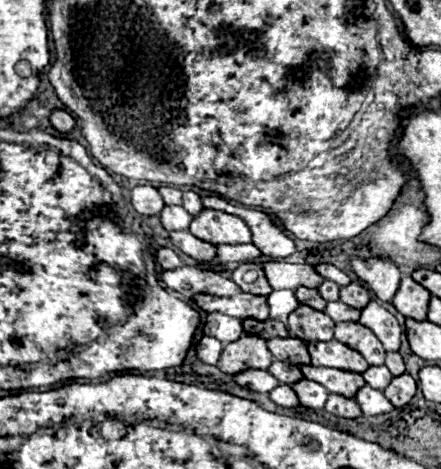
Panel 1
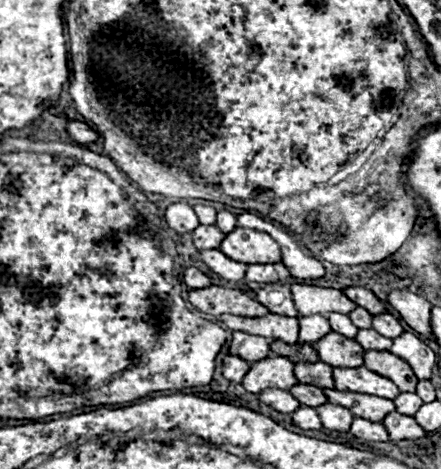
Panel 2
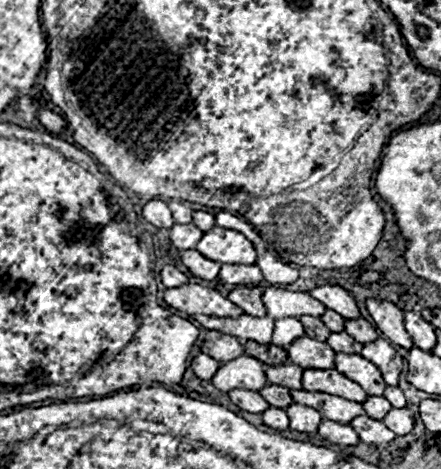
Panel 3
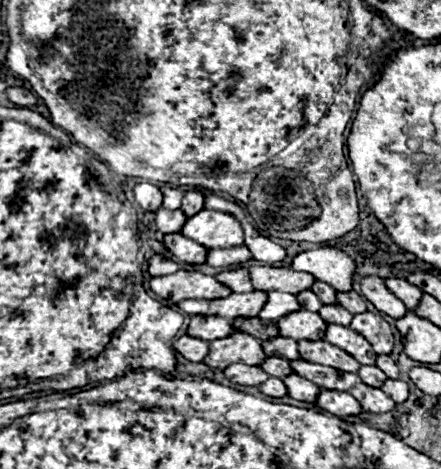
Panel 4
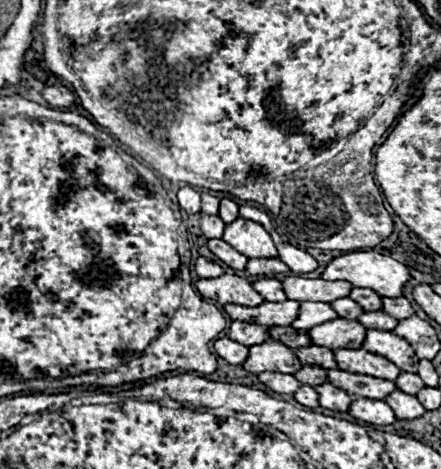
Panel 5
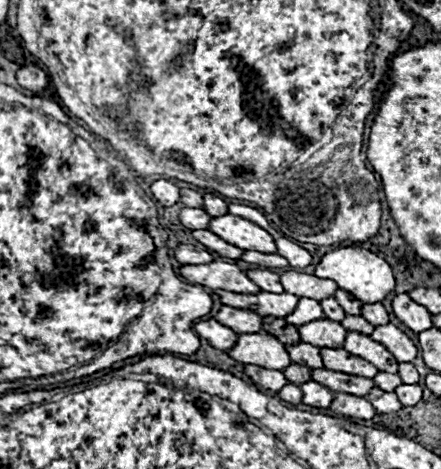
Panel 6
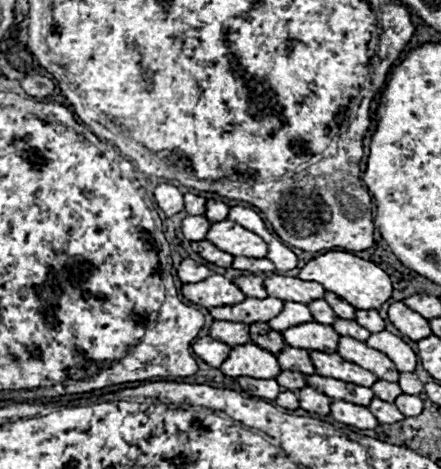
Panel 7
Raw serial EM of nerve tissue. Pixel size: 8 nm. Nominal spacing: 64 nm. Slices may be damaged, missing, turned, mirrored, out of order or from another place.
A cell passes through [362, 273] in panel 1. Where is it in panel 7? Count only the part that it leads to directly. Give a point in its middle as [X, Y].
[412, 324]

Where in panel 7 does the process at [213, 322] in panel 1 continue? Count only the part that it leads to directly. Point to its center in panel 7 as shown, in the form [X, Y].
[231, 332]

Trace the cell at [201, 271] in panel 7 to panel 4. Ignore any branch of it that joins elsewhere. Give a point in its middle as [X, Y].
[158, 267]

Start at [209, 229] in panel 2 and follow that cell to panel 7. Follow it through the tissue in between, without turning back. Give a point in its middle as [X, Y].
[195, 227]

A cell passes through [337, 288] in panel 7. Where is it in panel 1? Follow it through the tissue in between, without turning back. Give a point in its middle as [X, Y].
[330, 272]

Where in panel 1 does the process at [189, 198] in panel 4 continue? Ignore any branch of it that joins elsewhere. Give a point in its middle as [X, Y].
[193, 202]

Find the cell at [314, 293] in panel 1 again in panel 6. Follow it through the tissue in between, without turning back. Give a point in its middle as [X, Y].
[333, 311]

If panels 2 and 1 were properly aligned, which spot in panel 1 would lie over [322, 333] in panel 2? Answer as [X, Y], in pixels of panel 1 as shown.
[294, 309]

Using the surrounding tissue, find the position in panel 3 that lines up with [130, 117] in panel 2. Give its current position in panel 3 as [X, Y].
[107, 112]

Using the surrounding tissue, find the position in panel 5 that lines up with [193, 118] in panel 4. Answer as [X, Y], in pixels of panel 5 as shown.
[236, 124]

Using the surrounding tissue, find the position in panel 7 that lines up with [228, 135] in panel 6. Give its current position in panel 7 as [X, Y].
[230, 137]

